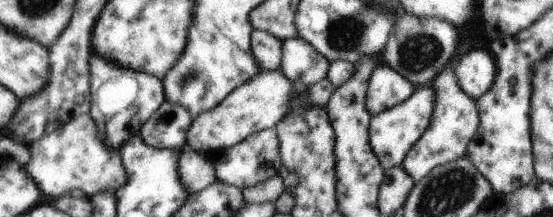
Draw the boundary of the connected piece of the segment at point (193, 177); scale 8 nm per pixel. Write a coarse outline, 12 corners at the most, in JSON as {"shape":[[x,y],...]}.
{"shape":[[180,151],[178,169],[188,195],[217,180],[213,160]]}

